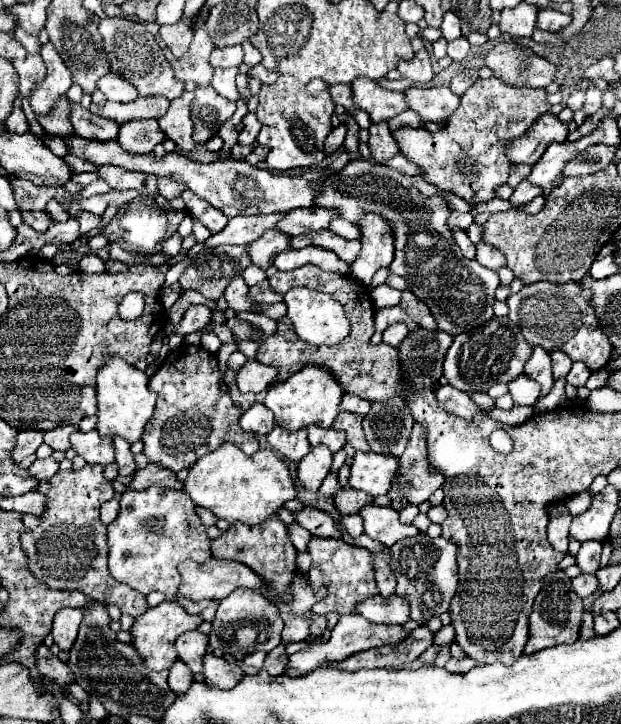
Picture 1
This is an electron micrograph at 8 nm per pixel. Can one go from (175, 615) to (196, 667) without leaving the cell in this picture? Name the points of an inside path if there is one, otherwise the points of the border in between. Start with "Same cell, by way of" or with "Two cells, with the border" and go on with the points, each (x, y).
Two cells, with the border (179, 658), (175, 646), (176, 639), (178, 639), (178, 637), (182, 635), (182, 633), (198, 630)

